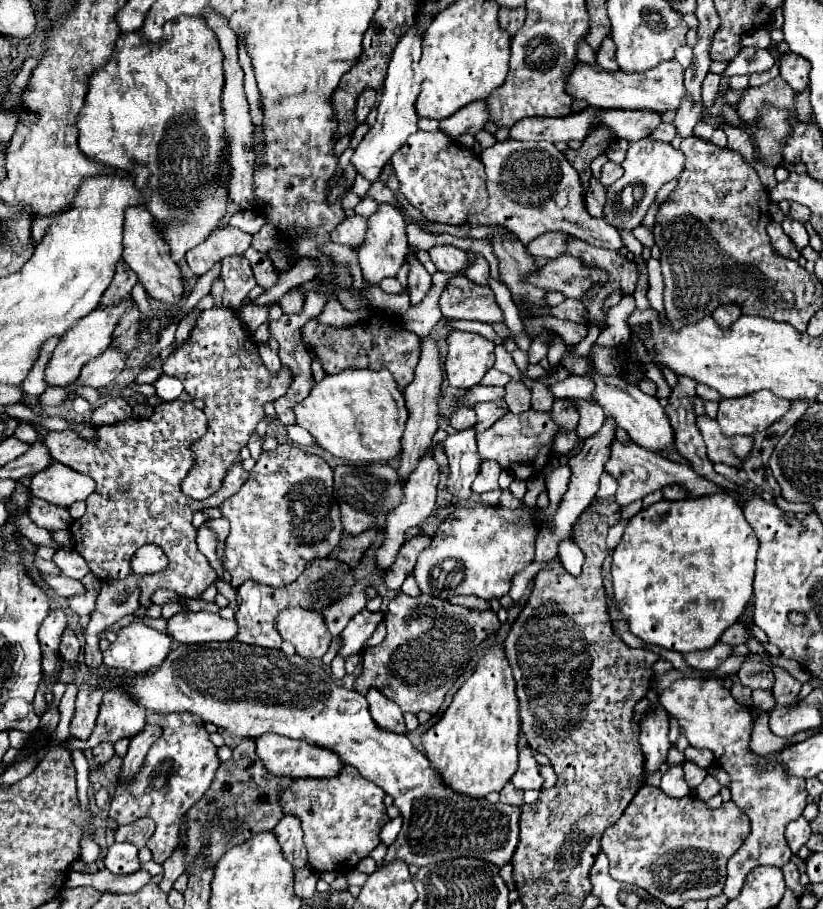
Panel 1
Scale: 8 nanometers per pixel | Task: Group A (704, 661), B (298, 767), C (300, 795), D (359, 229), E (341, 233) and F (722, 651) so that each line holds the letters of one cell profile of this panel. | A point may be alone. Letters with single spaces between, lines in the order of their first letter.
A F
B
C
D E

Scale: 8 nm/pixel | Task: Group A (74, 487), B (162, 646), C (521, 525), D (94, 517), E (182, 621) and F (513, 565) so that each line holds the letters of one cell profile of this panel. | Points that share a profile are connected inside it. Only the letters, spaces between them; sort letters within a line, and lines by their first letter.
A
B
C F
D
E

